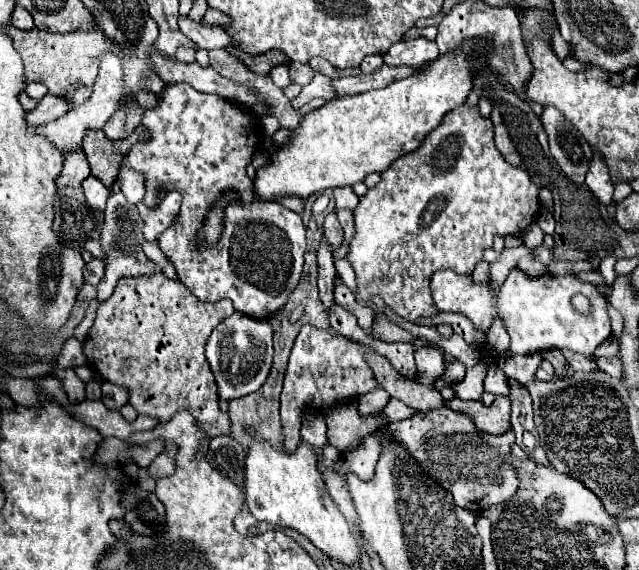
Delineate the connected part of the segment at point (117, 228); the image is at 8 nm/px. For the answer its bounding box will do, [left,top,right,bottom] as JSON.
[98,193,162,301]

